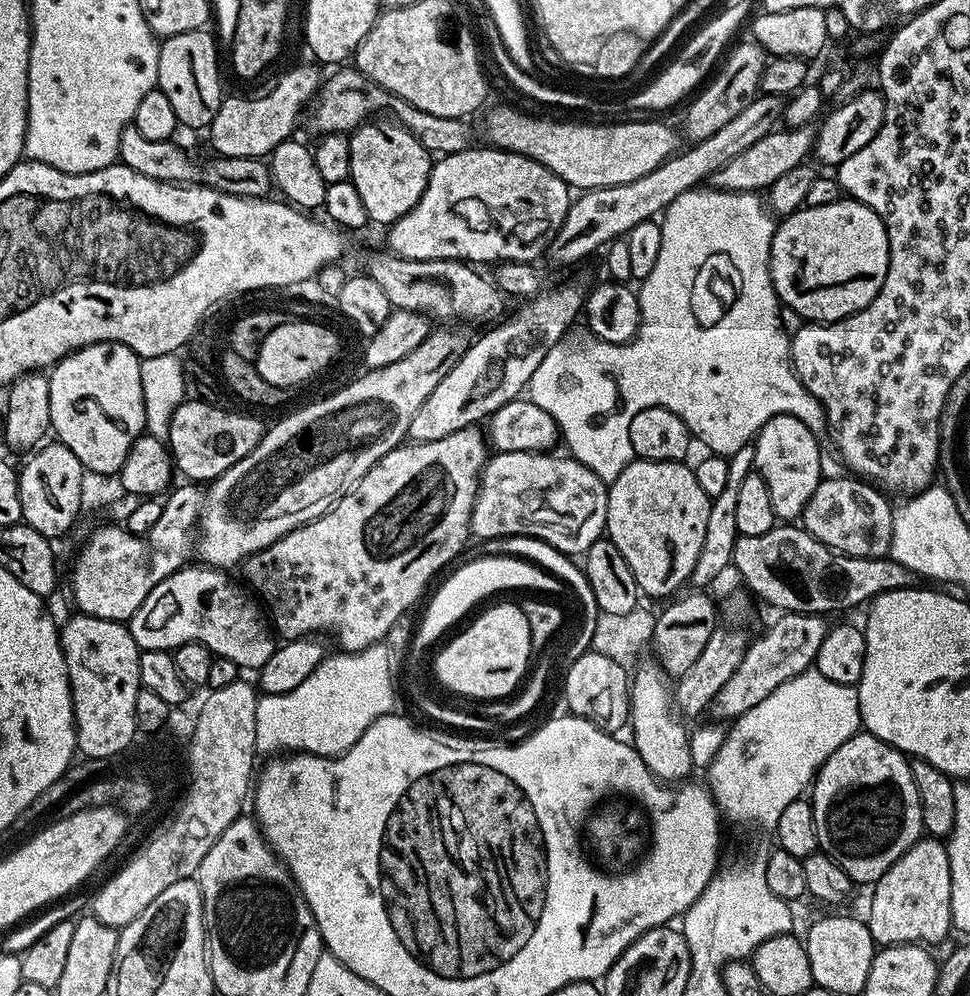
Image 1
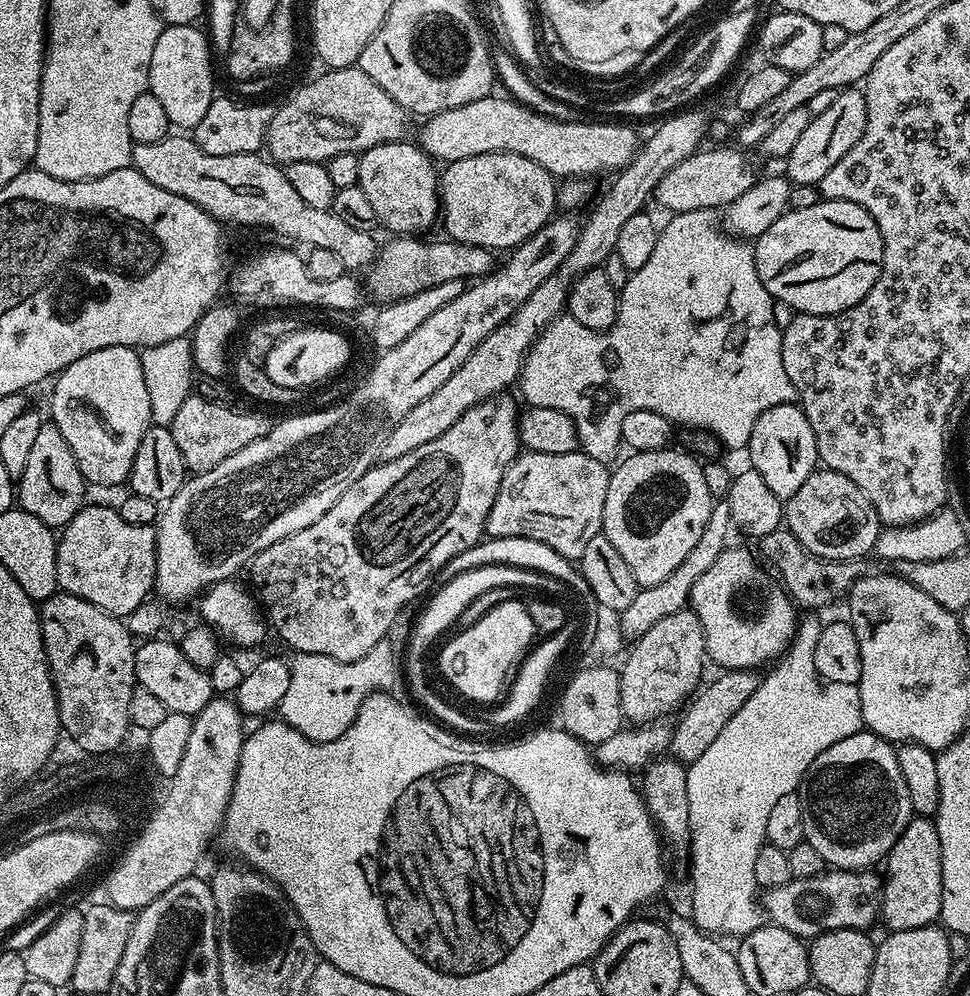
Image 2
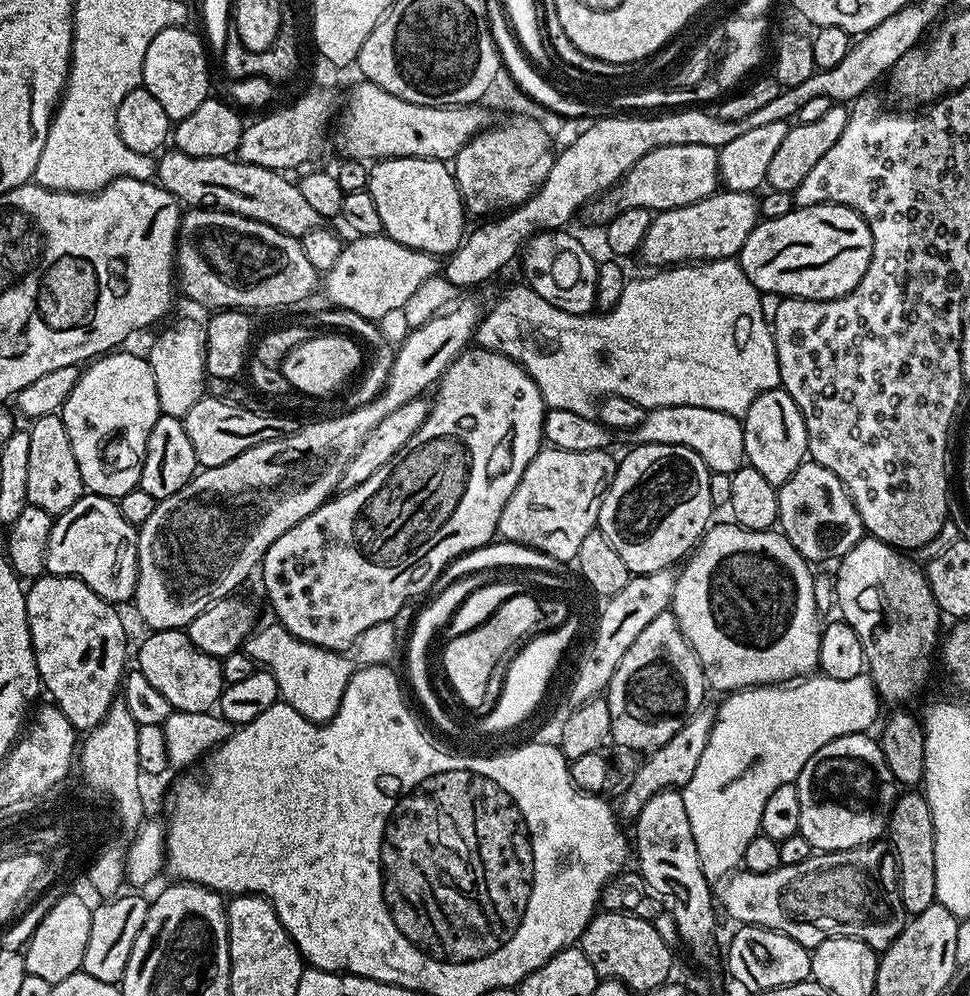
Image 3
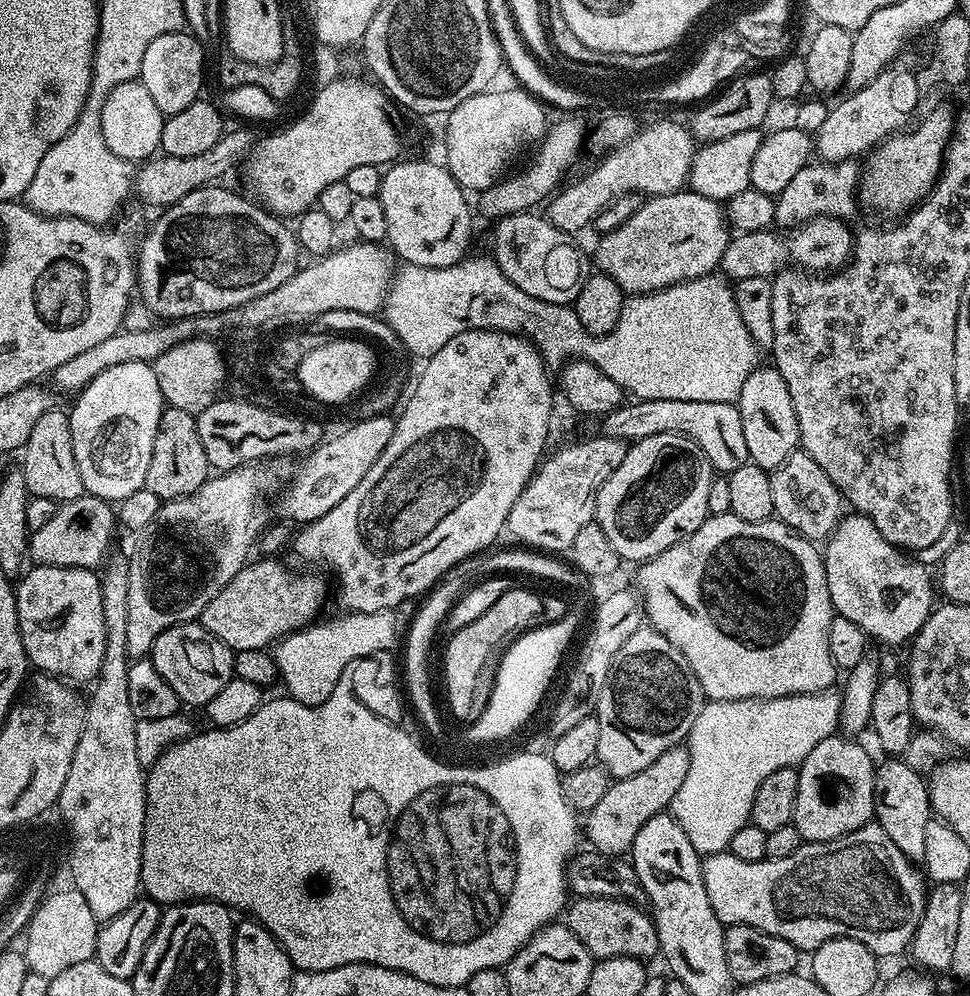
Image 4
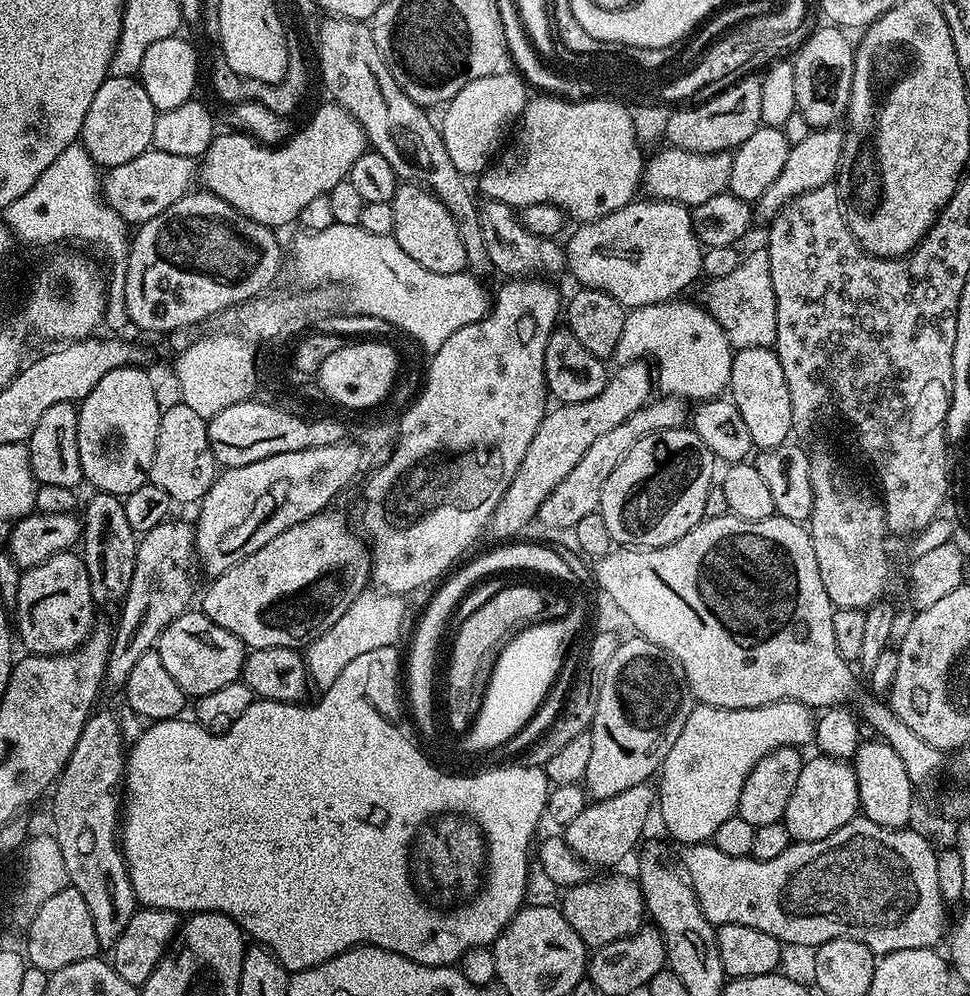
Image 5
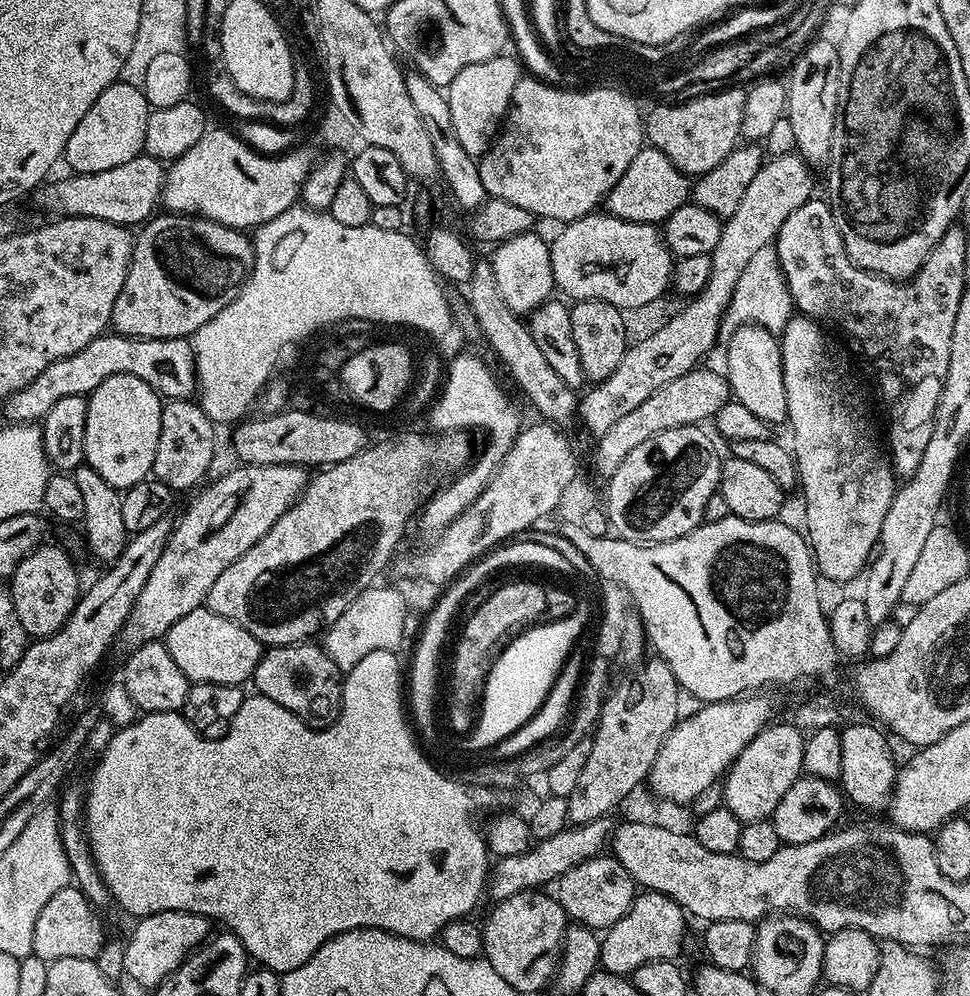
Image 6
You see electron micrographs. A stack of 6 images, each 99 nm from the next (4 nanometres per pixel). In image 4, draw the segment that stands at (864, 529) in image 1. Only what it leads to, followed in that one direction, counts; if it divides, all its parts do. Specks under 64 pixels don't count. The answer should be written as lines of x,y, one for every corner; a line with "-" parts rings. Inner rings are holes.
802,450
790,453
777,468
771,469
770,499
774,501
775,519
813,542
827,541
842,519
840,492
834,482
826,478
826,470
822,470
822,466

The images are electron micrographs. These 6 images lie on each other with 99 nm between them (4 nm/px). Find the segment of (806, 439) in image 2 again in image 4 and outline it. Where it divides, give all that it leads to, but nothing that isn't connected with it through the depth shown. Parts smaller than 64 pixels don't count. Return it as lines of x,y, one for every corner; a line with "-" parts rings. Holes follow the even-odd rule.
756,367
750,378
742,382
738,407
749,461
760,468
771,470
777,468
790,453
797,451
800,435
794,402
790,402
790,390
786,390
786,382
782,382
782,374
778,374
776,367
767,367

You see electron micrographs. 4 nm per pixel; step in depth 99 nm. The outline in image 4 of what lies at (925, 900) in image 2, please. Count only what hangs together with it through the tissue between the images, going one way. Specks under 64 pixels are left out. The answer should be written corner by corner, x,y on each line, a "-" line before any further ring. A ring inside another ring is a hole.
888,758
885,761
884,765
881,763
877,767
874,778
875,823
880,824
882,830
886,830
886,834
890,834
890,842
894,842
894,846
898,846
898,850
902,850
902,854
906,854
909,860
923,861
926,850
926,826
930,823
928,786
925,777
921,773
915,772
909,764
904,763
903,759

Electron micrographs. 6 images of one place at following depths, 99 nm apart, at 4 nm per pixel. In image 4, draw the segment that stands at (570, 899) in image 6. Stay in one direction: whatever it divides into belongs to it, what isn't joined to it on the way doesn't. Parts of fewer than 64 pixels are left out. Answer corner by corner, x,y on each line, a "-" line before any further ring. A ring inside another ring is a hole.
608,897
573,899
566,908
566,923
578,942
582,942
582,946
586,946
586,950
594,958
605,960
615,956
629,956
632,960
648,962
660,950
656,921
641,905
628,900

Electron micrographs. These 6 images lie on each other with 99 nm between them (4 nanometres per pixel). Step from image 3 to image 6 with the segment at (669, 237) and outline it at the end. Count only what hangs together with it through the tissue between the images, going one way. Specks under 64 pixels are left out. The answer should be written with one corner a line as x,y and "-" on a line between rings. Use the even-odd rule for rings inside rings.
597,210
589,215
583,216
580,220
570,220
563,225
564,228
556,237
550,240
550,266
554,270
554,282
559,291
564,291
565,297
572,296
573,301
579,300
601,300
602,302
612,303
618,309
645,305
659,296
665,295
673,283
674,255
668,248
668,243
662,235
661,229
654,224
643,224
642,222
626,222
617,216
609,216
607,211

